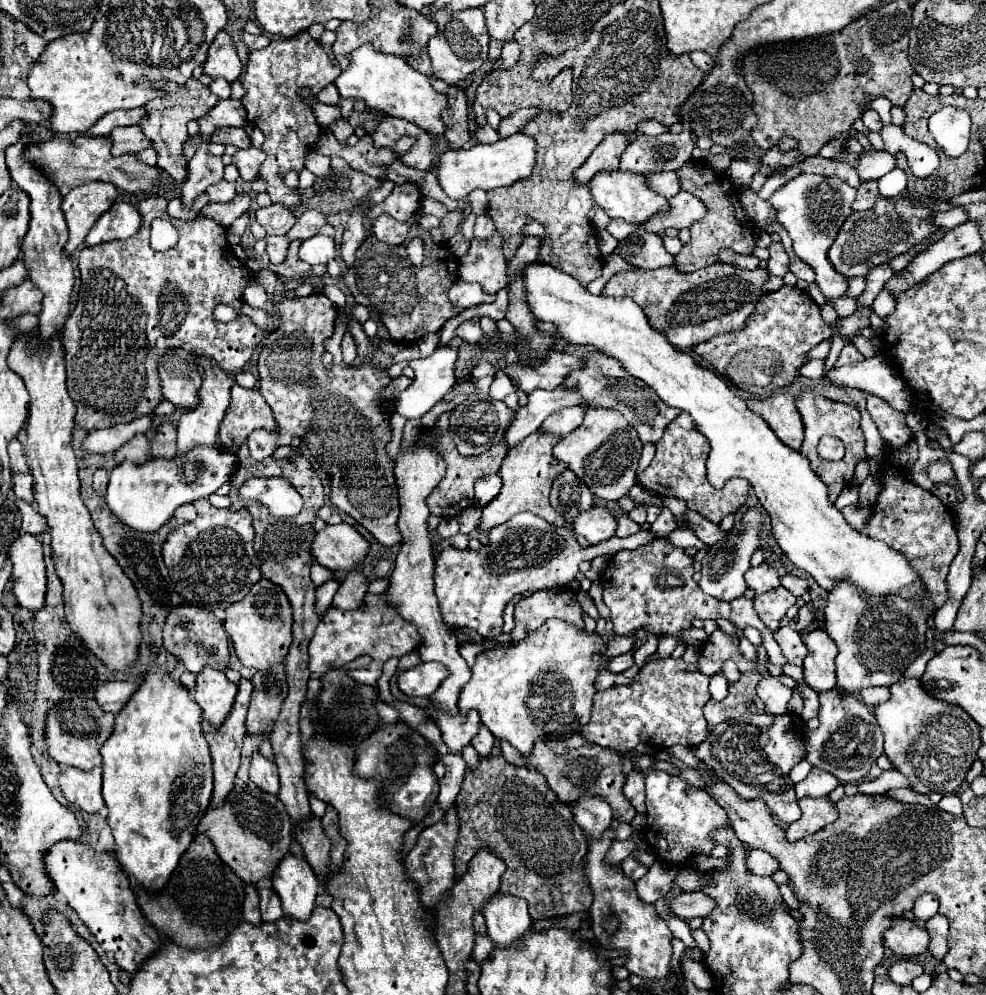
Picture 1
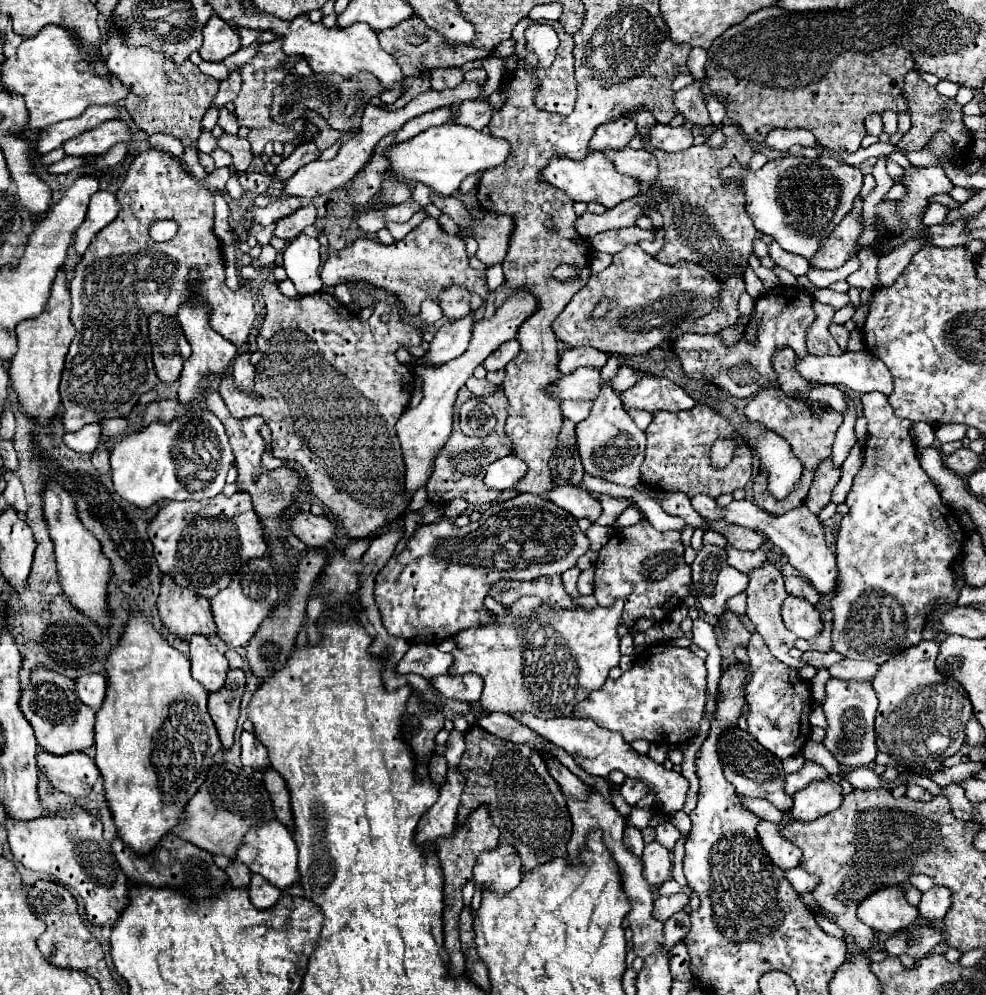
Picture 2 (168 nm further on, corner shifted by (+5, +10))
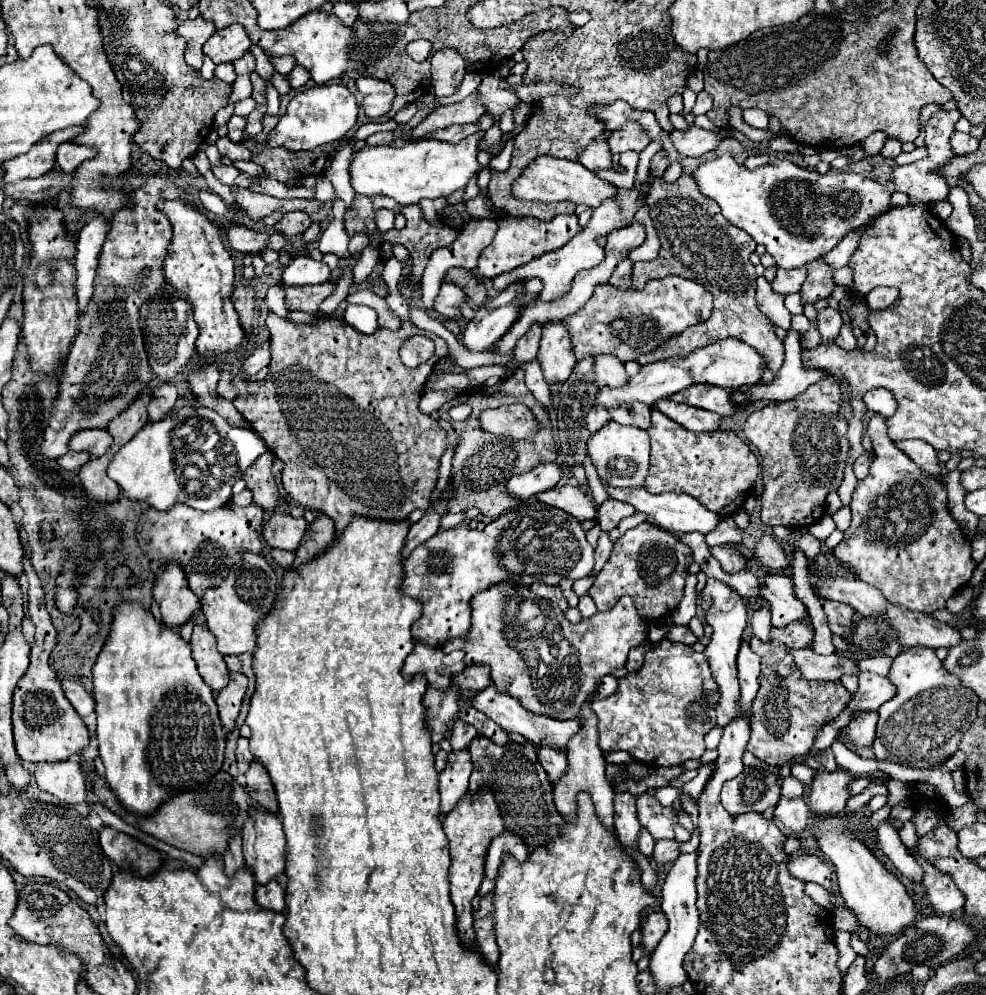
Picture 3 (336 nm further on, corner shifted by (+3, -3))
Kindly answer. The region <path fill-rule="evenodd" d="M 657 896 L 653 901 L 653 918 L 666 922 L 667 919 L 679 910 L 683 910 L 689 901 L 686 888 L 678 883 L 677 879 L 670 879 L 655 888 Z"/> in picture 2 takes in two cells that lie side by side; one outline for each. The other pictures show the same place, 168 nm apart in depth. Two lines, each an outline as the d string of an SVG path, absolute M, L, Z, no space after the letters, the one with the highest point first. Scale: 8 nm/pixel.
M670 879L660 885L659 887L655 888L657 895L661 896L670 896L673 894L678 894L678 892L682 892L686 890L681 884L678 883L677 879L673 880Z
M684 890L670 896L655 896L652 911L653 918L663 923L666 922L669 917L675 915L675 912L679 912L679 910L685 908L685 905L689 901L687 895L686 890Z

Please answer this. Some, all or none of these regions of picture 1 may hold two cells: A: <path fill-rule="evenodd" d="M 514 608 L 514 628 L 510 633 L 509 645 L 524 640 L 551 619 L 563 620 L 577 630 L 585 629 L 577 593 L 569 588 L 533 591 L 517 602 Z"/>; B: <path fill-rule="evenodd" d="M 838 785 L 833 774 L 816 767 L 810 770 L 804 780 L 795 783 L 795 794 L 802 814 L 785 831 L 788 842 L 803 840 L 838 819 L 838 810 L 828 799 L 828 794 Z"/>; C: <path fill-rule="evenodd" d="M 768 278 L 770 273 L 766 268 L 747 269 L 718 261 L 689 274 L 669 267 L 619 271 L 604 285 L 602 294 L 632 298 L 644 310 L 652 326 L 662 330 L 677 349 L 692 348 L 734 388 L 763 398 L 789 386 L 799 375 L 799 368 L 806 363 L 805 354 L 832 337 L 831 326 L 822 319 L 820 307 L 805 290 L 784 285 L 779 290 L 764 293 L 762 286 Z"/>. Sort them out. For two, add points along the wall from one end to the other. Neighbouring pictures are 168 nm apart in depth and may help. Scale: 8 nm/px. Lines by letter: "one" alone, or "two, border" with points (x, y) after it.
A: one
B: two, border (827, 797), (804, 796), (799, 799)
C: two, border (764, 293), (741, 330), (722, 332), (701, 341), (693, 349)

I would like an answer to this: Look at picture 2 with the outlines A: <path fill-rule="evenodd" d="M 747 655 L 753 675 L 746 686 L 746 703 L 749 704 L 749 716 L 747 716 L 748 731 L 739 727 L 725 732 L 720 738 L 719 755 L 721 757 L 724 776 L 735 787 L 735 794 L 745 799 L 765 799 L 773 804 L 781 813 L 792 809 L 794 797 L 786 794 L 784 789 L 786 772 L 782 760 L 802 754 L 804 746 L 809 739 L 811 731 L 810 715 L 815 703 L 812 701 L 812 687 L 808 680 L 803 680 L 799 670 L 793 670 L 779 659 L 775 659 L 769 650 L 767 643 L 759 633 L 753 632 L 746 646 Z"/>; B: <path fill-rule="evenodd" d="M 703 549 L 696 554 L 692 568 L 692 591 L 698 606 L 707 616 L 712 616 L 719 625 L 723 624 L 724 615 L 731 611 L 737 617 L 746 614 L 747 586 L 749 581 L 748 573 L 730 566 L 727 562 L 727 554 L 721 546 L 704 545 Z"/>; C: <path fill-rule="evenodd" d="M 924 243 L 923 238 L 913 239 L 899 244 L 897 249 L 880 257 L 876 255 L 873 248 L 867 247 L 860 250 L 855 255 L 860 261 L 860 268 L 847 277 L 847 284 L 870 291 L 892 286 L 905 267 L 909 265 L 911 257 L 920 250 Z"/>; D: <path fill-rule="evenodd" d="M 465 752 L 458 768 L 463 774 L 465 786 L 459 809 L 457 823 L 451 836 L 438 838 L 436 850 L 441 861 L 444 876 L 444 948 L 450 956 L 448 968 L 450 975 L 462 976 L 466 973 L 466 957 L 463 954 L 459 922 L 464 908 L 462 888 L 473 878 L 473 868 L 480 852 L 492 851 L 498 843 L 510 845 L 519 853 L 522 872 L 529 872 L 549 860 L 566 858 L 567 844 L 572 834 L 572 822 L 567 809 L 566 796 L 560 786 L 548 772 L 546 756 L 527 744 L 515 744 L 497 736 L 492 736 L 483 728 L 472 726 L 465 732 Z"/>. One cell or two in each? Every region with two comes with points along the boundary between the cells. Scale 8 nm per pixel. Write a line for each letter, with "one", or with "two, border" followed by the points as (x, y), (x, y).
A: two, border (748, 731), (754, 739), (781, 761)
B: two, border (745, 592), (741, 591), (726, 602), (728, 610)
C: two, border (878, 257), (877, 279), (880, 286)
D: two, border (457, 823), (462, 823), (483, 803), (499, 831), (499, 842)

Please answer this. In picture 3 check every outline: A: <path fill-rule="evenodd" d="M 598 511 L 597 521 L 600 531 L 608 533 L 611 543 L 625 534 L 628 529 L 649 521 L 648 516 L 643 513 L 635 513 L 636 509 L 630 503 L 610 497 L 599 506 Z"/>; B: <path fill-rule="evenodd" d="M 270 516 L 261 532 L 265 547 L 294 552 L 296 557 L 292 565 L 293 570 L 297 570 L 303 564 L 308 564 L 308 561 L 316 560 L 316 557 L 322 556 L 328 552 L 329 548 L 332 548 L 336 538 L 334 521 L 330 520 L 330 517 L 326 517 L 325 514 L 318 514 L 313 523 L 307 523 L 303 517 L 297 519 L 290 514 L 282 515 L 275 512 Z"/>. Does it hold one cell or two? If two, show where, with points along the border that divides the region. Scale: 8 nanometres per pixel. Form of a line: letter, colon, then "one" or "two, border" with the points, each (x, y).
A: two, border (635, 513), (623, 518), (609, 533)
B: two, border (310, 523), (299, 547), (293, 551)

